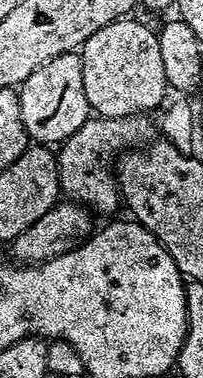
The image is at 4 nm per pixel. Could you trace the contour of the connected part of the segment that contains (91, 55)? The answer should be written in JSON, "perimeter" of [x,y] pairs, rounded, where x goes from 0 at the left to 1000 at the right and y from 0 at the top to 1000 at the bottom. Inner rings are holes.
{"perimeter":[[[601,48],[468,79],[468,90],[448,90],[448,101],[429,101],[429,111],[389,130],[409,164],[409,241],[429,246],[429,270],[483,310],[522,317],[749,299],[749,286],[788,288],[818,272],[813,243],[837,241],[823,196],[803,196],[803,151],[783,135],[773,85],[655,50]]]}

